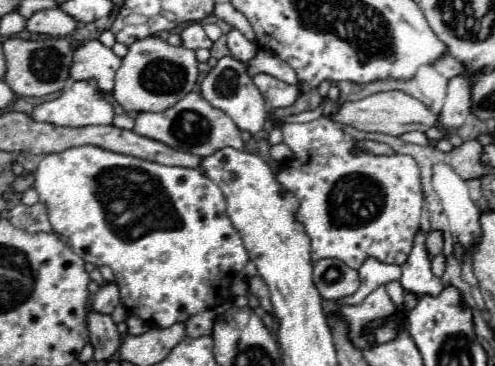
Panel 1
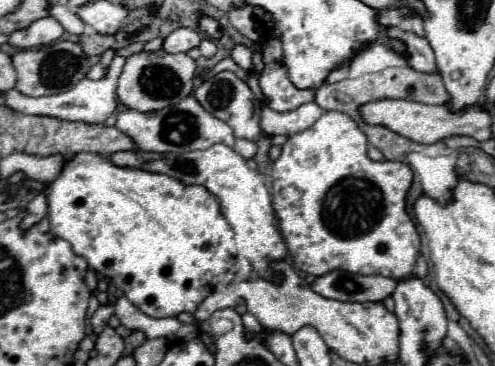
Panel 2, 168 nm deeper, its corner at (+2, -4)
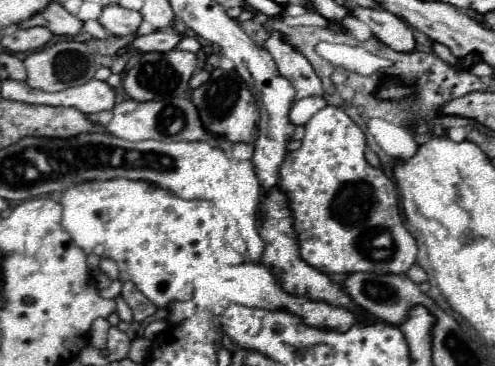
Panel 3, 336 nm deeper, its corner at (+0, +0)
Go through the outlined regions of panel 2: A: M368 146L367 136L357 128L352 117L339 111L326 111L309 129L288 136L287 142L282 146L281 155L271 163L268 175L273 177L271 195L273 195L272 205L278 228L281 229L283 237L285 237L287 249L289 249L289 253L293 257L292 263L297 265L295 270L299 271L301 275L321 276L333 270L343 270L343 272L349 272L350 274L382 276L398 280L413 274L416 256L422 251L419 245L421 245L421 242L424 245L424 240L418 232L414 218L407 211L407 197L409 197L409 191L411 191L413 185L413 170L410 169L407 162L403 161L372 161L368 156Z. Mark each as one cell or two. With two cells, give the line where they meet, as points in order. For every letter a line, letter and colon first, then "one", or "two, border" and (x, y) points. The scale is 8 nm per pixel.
A: one

